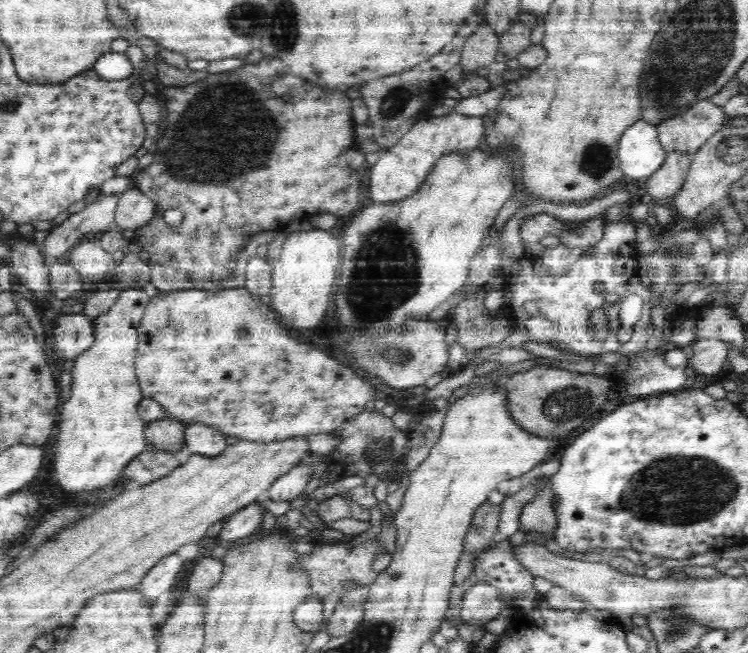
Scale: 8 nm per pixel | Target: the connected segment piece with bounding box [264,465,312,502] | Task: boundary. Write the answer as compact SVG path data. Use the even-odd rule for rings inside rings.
M295 465L270 485L264 497L282 502L292 500L306 488L306 484L310 482L310 474L310 465Z

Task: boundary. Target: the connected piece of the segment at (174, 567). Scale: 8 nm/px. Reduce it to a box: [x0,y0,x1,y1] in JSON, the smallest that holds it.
[136,553,184,602]

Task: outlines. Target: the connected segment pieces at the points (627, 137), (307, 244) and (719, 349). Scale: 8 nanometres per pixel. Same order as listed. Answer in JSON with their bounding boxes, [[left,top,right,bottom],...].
[[617,122,667,182],[268,229,342,329],[687,338,728,375]]

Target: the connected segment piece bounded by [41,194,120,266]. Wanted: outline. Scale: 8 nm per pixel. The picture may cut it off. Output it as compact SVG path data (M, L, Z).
M103 194L100 198L97 198L96 202L91 202L90 205L86 205L85 208L78 213L70 214L70 216L62 221L56 228L52 228L41 248L41 253L46 260L46 265L49 266L49 264L54 261L66 259L69 250L82 240L115 229L115 208L117 207L119 198L120 194Z

